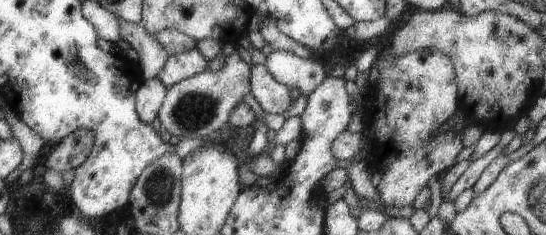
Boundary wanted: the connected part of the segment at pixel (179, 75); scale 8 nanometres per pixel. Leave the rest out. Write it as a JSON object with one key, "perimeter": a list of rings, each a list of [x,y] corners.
{"perimeter":[[[196,47],[184,53],[169,56],[164,69],[161,69],[161,72],[156,77],[167,88],[170,88],[186,78],[206,71],[209,64],[206,56],[208,55],[202,56],[200,50]]]}

